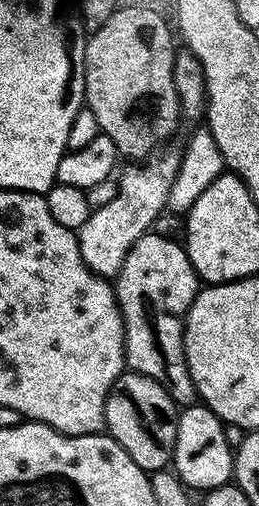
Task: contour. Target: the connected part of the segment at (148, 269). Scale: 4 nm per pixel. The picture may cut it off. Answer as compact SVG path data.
M148 233L140 237L133 249L125 257L119 274L114 276L113 286L115 300L119 303L119 312L123 318L123 353L128 368L145 377L153 377L171 394L172 401L180 408L190 407L197 396L193 377L189 373L189 365L185 357L183 344L183 321L187 318L187 310L199 296L201 280L195 271L182 242L174 243L163 235Z

